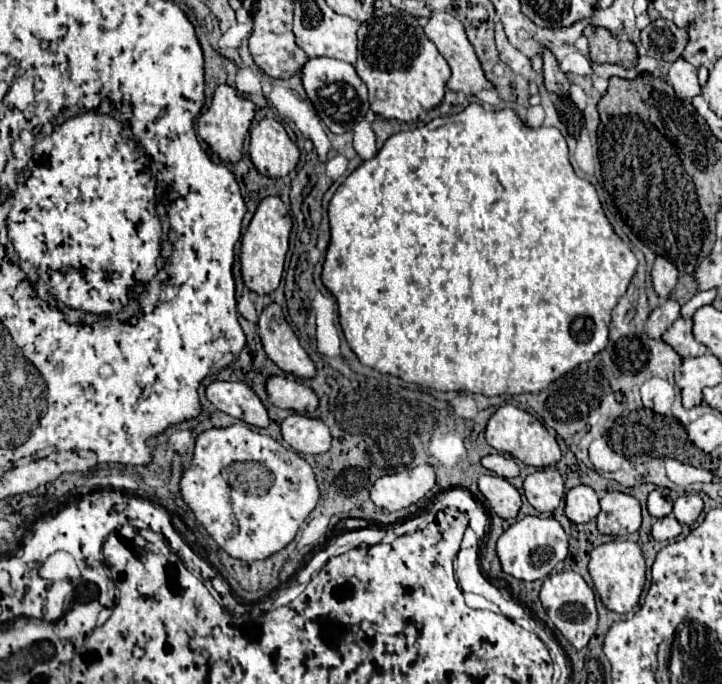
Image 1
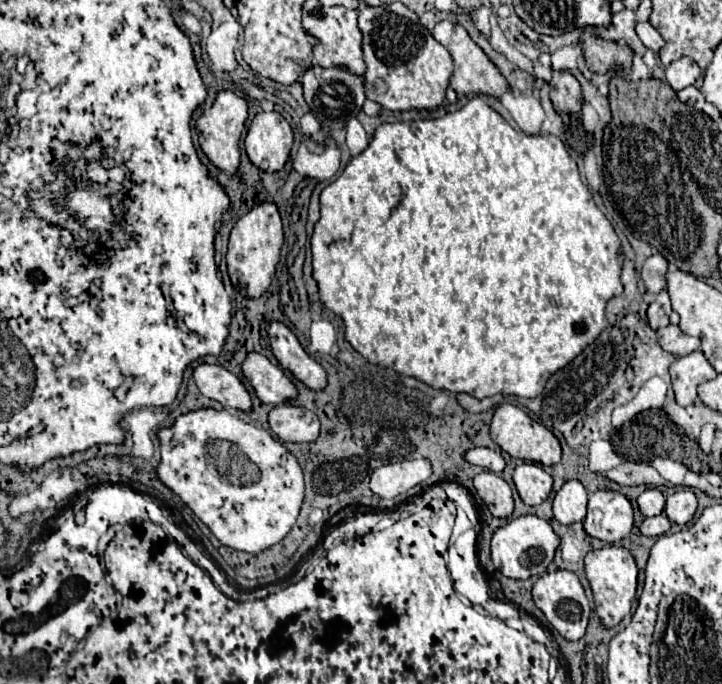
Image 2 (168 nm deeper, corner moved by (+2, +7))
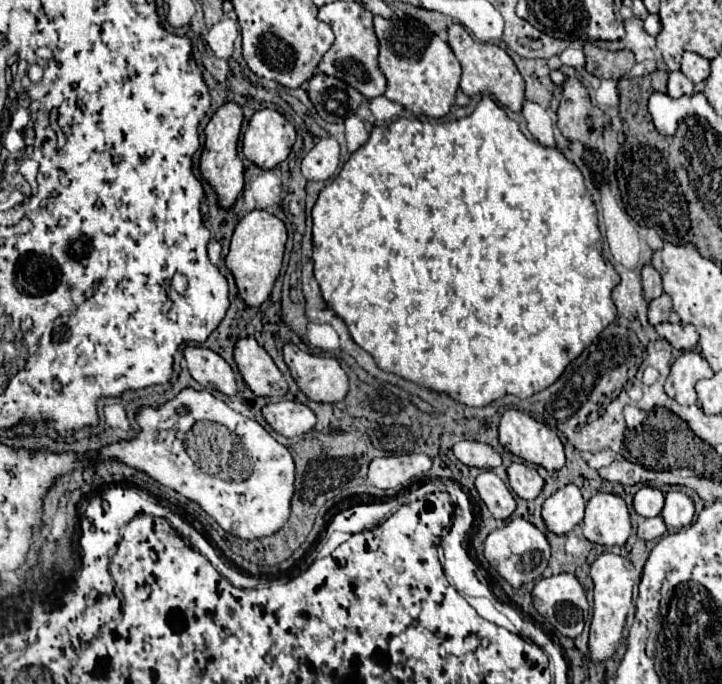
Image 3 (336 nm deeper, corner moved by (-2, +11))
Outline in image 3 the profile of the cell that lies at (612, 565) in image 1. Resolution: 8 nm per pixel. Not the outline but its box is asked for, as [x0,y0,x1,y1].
[589,552,636,664]

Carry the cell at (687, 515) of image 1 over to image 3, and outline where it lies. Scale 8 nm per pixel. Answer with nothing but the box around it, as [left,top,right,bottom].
[661,492,693,530]

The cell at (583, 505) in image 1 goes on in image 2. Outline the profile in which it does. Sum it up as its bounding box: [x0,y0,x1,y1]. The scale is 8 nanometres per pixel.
[553,480,587,524]

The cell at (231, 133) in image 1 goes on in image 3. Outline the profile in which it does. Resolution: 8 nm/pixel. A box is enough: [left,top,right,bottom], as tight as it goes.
[199,104,243,210]

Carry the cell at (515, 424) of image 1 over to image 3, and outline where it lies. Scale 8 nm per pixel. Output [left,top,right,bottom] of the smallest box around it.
[499,408,565,470]

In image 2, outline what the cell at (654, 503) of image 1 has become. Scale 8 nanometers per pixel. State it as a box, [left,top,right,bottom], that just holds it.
[637,488,665,516]

